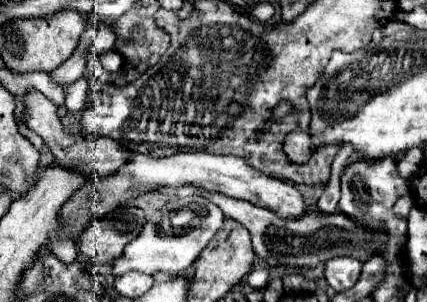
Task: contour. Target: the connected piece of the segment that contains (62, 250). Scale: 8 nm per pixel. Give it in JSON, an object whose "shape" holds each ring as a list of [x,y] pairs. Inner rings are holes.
{"shape":[[[62,237],[62,241],[52,245],[52,253],[62,261],[62,263],[72,263],[76,259],[76,243],[70,241],[68,237]]]}

